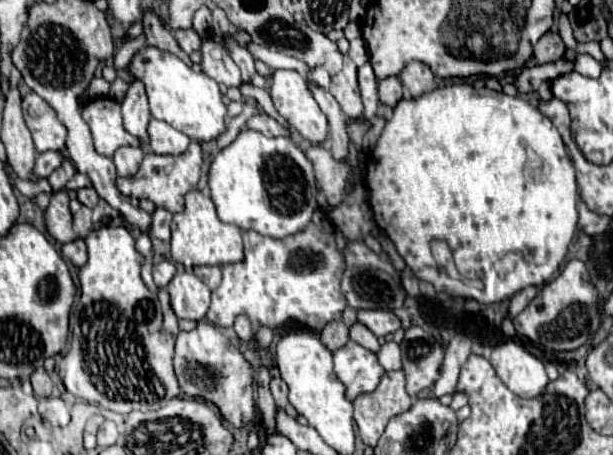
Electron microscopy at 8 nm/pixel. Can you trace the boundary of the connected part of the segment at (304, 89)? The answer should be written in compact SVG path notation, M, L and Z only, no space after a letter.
M275 70L273 72L273 80L271 80L271 98L273 104L277 108L277 112L299 130L299 134L309 140L311 144L321 144L327 138L329 132L329 124L327 124L327 116L321 112L319 104L313 98L313 92L309 88L307 76L299 74L297 70Z

